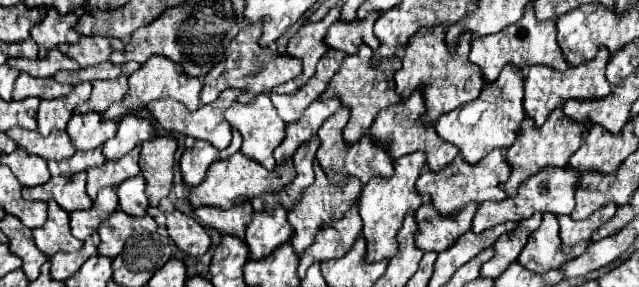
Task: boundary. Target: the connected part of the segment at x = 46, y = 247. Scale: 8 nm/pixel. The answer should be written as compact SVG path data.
M49 201L49 217L43 227L33 231L37 247L47 255L55 255L57 251L77 251L83 241L75 239L69 229L69 213L61 211L57 203Z

